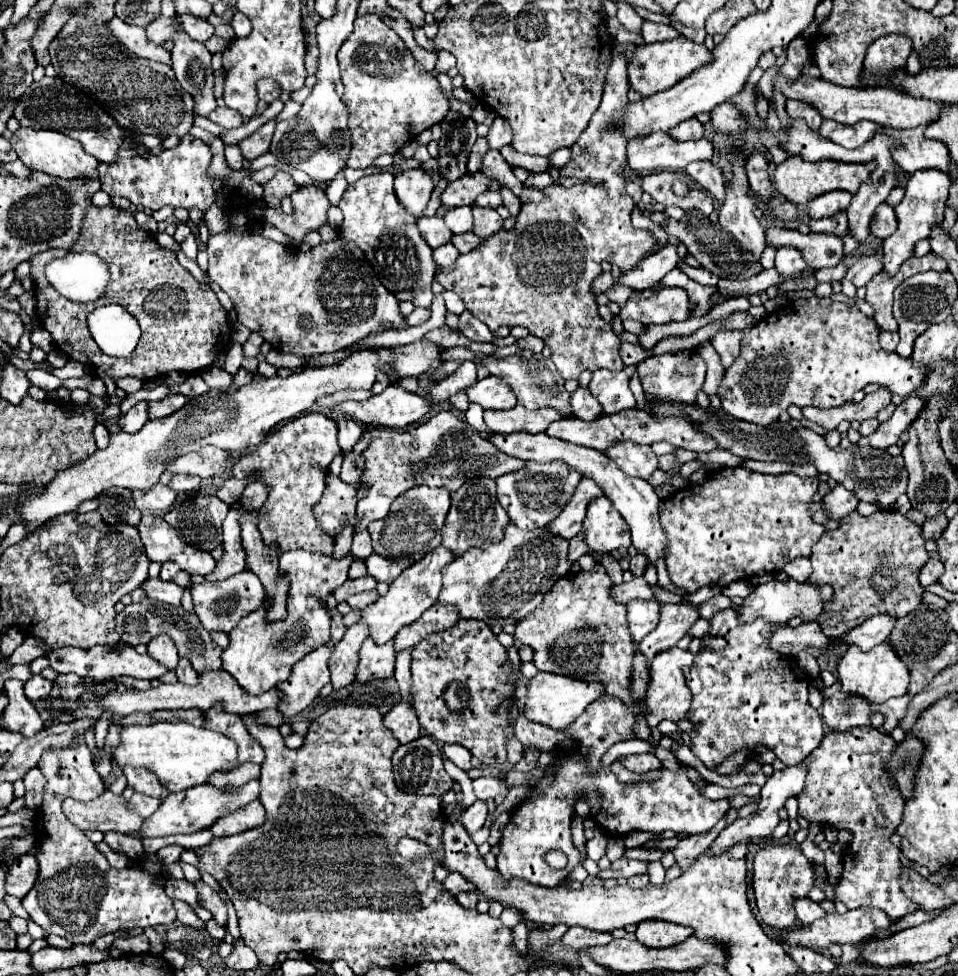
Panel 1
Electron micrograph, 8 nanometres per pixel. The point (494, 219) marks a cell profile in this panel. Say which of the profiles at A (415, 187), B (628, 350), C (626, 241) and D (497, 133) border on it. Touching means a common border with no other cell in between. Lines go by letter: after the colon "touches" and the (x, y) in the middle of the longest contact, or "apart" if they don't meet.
A: apart
B: apart
C: touches (492, 234)
D: apart

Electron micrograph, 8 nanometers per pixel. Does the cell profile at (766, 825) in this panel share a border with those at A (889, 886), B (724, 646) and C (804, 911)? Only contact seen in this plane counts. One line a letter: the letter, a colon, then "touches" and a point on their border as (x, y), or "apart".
A: touches (805, 779)
B: touches (797, 763)
C: apart

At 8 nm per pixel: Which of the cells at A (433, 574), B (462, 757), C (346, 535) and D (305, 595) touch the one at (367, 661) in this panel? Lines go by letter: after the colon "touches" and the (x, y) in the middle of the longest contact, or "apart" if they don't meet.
A: touches (378, 642)
B: apart
C: apart
D: apart

